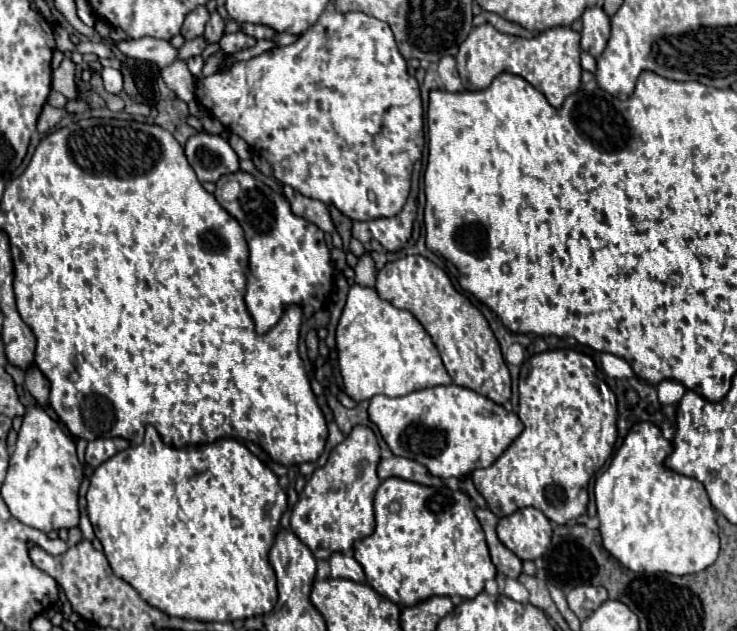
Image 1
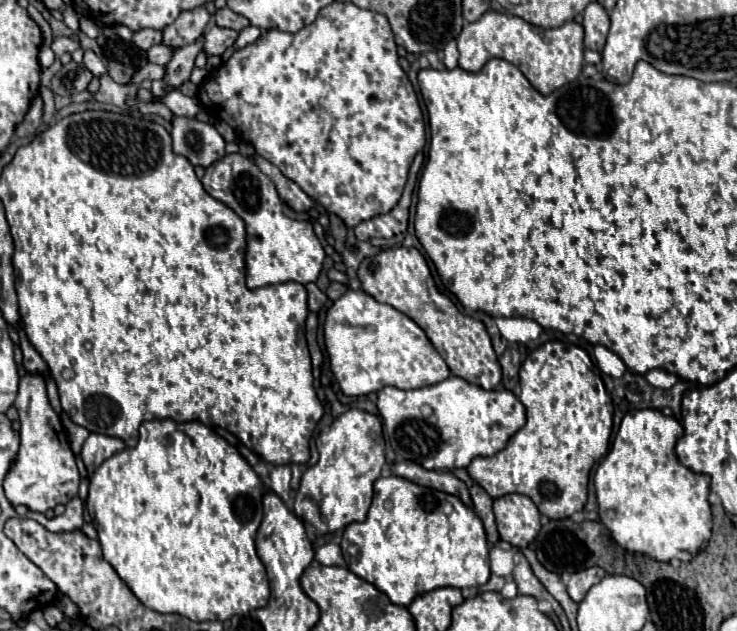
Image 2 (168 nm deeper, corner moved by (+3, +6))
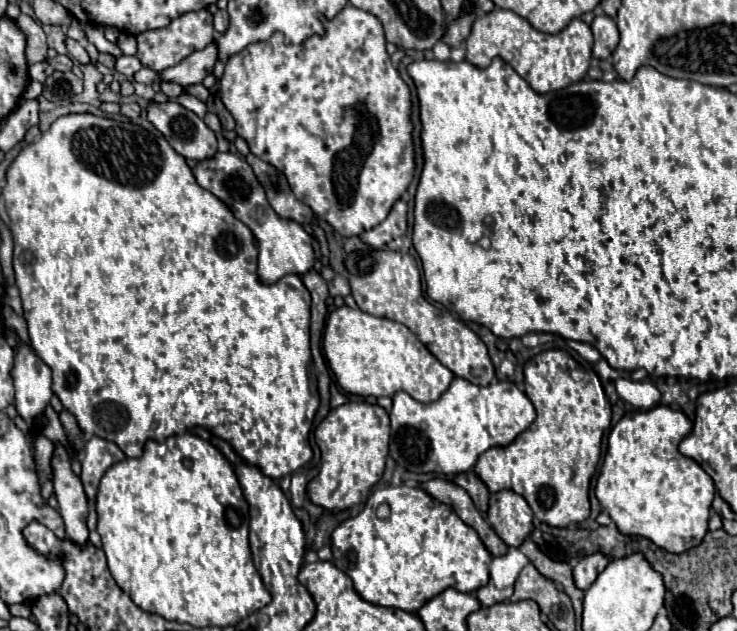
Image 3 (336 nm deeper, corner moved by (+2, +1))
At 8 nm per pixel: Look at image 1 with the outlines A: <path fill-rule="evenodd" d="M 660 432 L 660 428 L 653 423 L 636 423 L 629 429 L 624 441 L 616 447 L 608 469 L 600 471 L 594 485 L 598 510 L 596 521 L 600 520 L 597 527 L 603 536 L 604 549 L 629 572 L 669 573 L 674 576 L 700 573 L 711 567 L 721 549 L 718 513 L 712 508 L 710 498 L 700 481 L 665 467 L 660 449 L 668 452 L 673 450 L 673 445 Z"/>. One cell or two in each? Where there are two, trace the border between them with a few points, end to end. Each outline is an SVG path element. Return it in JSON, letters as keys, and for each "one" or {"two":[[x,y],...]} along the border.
{"A":"one"}

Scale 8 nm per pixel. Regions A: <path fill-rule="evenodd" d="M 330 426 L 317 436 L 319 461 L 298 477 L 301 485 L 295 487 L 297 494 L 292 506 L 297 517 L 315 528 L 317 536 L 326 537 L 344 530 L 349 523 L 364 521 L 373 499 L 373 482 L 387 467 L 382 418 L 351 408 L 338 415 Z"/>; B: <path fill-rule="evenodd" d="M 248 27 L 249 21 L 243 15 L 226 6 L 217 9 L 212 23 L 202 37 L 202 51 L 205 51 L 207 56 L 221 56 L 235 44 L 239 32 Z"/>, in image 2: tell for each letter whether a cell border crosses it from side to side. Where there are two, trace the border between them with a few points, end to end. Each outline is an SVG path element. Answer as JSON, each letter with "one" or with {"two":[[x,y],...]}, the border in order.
{"A":"one","B":{"two":[[212,23],[232,28],[238,33]]}}

